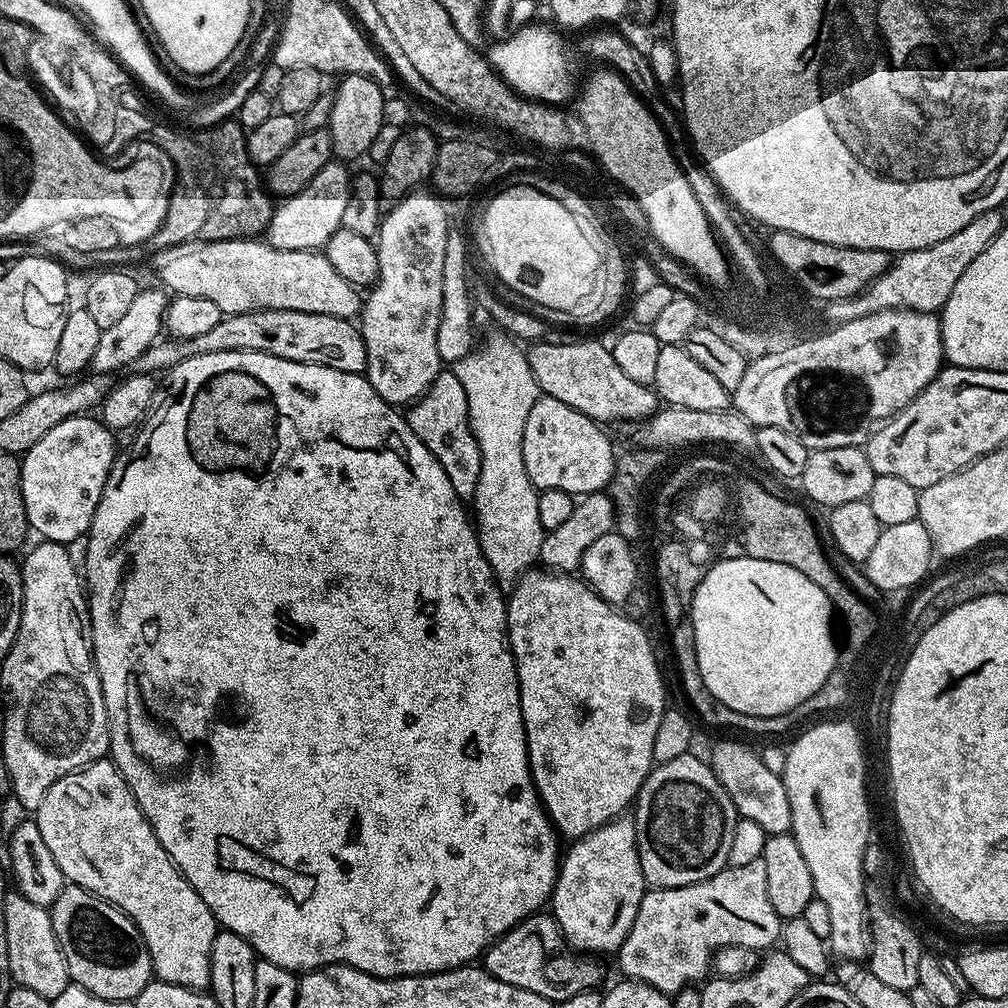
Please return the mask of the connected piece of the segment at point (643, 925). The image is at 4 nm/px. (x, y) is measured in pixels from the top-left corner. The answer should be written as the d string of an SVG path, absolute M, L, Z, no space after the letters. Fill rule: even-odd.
M761 858L746 866L729 866L690 886L645 891L634 918L634 926L630 926L630 934L626 934L618 950L620 968L629 980L647 984L665 994L679 994L692 986L695 980L703 981L709 975L707 972L713 967L714 954L718 949L746 946L763 950L770 947L776 939L781 939L780 928L782 932L782 918L770 904L770 894L766 892L766 862Z

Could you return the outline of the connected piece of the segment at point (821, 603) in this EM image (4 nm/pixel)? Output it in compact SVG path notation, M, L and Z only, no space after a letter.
M730 556L728 560L719 559L715 566L699 577L698 583L690 593L690 621L694 630L694 646L696 647L698 668L701 670L702 681L706 689L718 702L724 703L731 710L740 711L746 715L776 716L784 715L794 710L802 702L806 702L823 684L838 665L838 649L836 640L832 637L832 620L834 609L826 594L818 586L803 575L797 575L788 567L780 568L779 562L775 565L757 564L755 560L736 560Z

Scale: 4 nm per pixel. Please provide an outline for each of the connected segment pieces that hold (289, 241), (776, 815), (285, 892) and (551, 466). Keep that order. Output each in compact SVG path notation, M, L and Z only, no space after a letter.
M329 162L302 191L277 203L266 231L267 243L282 250L323 249L342 226L342 214L346 214L350 175L343 167L347 168L343 163Z
M724 740L713 746L710 763L718 782L722 782L734 802L737 813L743 819L758 822L758 826L762 826L769 836L791 833L790 798L786 798L786 786L781 773L769 770L766 762L762 762L757 749L747 748L736 740Z
M222 350L222 351L221 351L221 352L210 352L210 353L208 353L208 354L198 354L198 355L197 355L197 356L191 356L191 357L190 357L190 358L186 358L186 359L185 359L185 360L184 360L184 361L182 361L182 362L181 362L181 363L180 363L180 364L176 364L176 365L174 365L174 367L173 367L173 368L171 368L171 370L170 370L170 377L171 377L171 376L172 376L172 400L168 400L168 401L166 401L166 402L165 402L165 404L164 404L164 408L160 408L160 407L161 407L161 406L156 406L156 407L153 407L153 409L152 409L152 411L151 411L151 412L149 412L149 413L148 413L148 415L147 415L147 417L146 417L146 419L145 419L145 420L144 420L144 421L143 421L143 423L141 423L141 424L140 424L140 425L139 425L139 428L138 428L138 431L137 431L137 432L136 432L136 433L135 433L135 435L136 435L136 434L137 434L137 436L136 436L136 437L134 437L134 438L133 438L133 440L132 440L132 445L130 445L130 446L129 446L129 448L128 448L128 449L126 449L126 450L125 450L125 452L124 452L124 449L123 449L123 451L121 451L121 452L120 452L120 453L119 453L119 455L117 455L117 458L116 458L116 460L115 460L115 461L114 461L114 463L113 463L113 464L112 464L112 469L111 469L111 470L110 470L110 474L109 474L109 475L108 475L108 477L107 477L107 478L106 478L106 486L105 486L105 487L104 487L104 489L103 489L103 490L102 490L102 498L101 498L101 499L100 499L100 501L99 501L99 502L98 502L98 510L97 510L97 511L96 511L96 513L95 513L95 514L94 514L94 518L93 518L93 519L92 519L92 525L90 525L90 527L88 527L88 530L87 530L87 533L86 533L86 541L87 541L87 540L88 540L88 553L86 553L86 554L85 554L85 556L84 556L84 564L83 564L83 560L82 560L82 568L83 568L83 571L84 571L84 572L85 572L85 573L86 573L86 592L87 592L87 596L86 596L86 599L87 599L87 601L88 601L88 616L89 616L89 617L90 617L90 619L91 619L91 620L92 620L92 659L93 659L93 660L95 660L95 662L96 662L96 673L97 673L97 674L98 674L98 678L99 678L99 679L100 679L100 685L101 685L101 686L102 686L102 694L103 694L103 695L104 695L104 705L105 705L105 706L106 706L106 710L107 710L107 711L108 711L108 733L109 733L109 734L110 734L110 742L109 742L109 743L108 743L108 746L109 746L109 749L110 749L110 759L111 759L111 761L112 761L112 763L113 763L113 764L115 764L115 765L116 765L116 769L118 769L118 771L120 771L120 773L121 773L121 774L122 774L122 775L124 775L124 780L125 780L125 781L126 781L126 783L127 783L127 784L128 784L128 788L129 788L129 790L130 790L130 791L131 791L131 792L132 792L132 793L133 793L133 794L134 794L134 798L135 798L135 799L136 799L136 801L137 801L137 802L138 802L138 806L139 806L139 807L140 807L140 809L141 809L141 810L142 810L142 811L144 811L144 816L145 816L145 817L146 817L146 819L147 819L147 820L148 820L148 821L149 821L149 822L150 822L150 826L151 826L151 827L152 827L152 829L153 829L153 830L154 830L154 834L155 834L155 835L156 835L156 837L157 837L157 838L158 838L158 842L162 842L162 846L163 846L163 847L164 847L164 849L166 849L166 851L167 851L167 852L168 852L168 857L170 857L170 858L171 858L171 860L173 860L173 861L174 861L174 862L175 862L175 863L176 863L176 867L177 867L177 868L179 868L179 869L180 869L180 872L181 872L181 873L182 873L182 874L183 874L183 875L184 875L184 876L185 876L185 878L187 878L187 880L189 880L189 882L190 882L190 883L191 883L191 884L192 884L192 885L193 885L193 886L194 886L194 890L195 890L195 891L196 891L196 893L197 893L197 894L198 894L198 895L200 895L200 897L201 897L201 898L202 898L202 902L206 902L206 906L210 906L210 910L211 910L211 911L212 911L212 913L213 913L213 914L215 914L215 916L216 916L216 922L217 922L217 925L219 925L219 927L220 927L220 928L221 928L221 929L224 929L224 930L227 930L227 931L230 931L230 932L233 932L233 933L234 933L234 934L238 934L238 935L239 935L239 936L241 936L241 937L242 937L242 938L246 938L246 939L247 939L247 940L248 940L248 942L249 942L249 944L251 944L251 946L252 946L252 948L253 948L253 950L255 950L255 951L256 951L256 954L257 954L257 957L260 957L260 958L263 958L263 959L265 959L265 960L269 960L269 961L270 961L270 962L274 962L274 963L275 963L275 964L277 964L277 965L278 965L278 966L282 966L282 967L283 967L283 968L288 968L288 969L289 969L289 970L291 970L291 971L292 971L292 972L294 972L294 973L297 973L297 974L303 974L303 973L306 973L306 972L310 972L310 971L312 971L312 969L313 969L313 968L322 968L322 967L325 967L325 966L327 966L327 965L329 965L329 964L349 964L349 965L350 965L350 967L352 967L352 968L357 968L357 969L358 969L358 970L362 970L362 971L363 971L363 972L365 972L365 973L366 973L366 974L370 974L370 975L371 975L371 976L425 976L425 975L426 975L426 974L430 974L430 973L431 973L431 972L445 972L445 971L446 971L446 970L450 970L450 969L451 969L451 968L463 968L463 967L465 967L465 966L468 966L468 965L471 965L471 964L472 964L472 963L473 963L473 961L475 961L475 960L472 960L472 959L474 959L474 958L475 958L475 956L476 956L476 955L477 955L477 956L476 956L476 959L477 959L477 957L479 957L479 956L480 956L480 955L481 955L481 953L483 953L483 952L484 952L484 951L485 951L485 950L487 950L487 948L489 948L489 947L490 947L490 945L491 945L491 944L492 944L492 943L493 943L493 942L495 942L495 941L496 941L496 939L497 939L497 938L498 938L498 937L499 937L499 936L501 936L501 934L503 934L503 933L504 933L504 932L509 932L509 930L511 930L511 928L512 928L512 927L513 927L513 926L514 926L514 925L515 925L515 924L519 924L519 923L520 923L520 921L522 921L522 920L525 920L525 918L527 918L527 916L531 916L531 915L533 915L533 914L536 914L536 913L539 913L539 912L540 912L540 911L541 911L541 909L543 909L543 908L540 908L540 907L542 907L542 906L543 906L543 904L544 904L544 907L545 907L545 905L547 905L547 904L548 904L548 903L549 903L549 900L550 900L550 897L551 897L551 894L552 894L552 891L553 891L553 890L554 890L554 886L555 886L555 885L556 885L556 873L557 873L557 872L559 872L559 870L560 870L560 862L561 862L561 859L562 859L562 848L559 848L559 846L558 846L558 845L556 845L556 840L557 840L557 841L558 841L558 836L557 836L557 833L556 833L556 832L555 832L555 831L554 831L554 828L553 828L553 825L552 825L552 824L551 824L551 823L550 823L550 821L549 821L549 819L548 819L548 813L547 813L547 812L545 812L545 810L544 810L544 805L543 805L543 804L541 804L541 802L540 802L540 797L539 797L539 796L537 796L537 795L536 795L536 783L535 783L535 782L533 782L533 781L532 781L532 767L530 767L530 765L528 765L528 743L527 743L527 742L526 742L526 734L525 734L525 733L524 733L524 719L523 719L523 718L522 718L522 706L521 706L521 705L520 705L520 683L519 683L519 682L518 682L518 678L517 678L517 677L516 677L516 659L514 659L514 658L513 658L513 657L512 657L512 648L511 648L511 647L510 647L510 645L508 645L508 609L507 609L507 607L506 607L506 600L505 600L505 597L504 597L504 596L503 596L503 595L502 595L502 596L501 596L501 597L500 597L500 591L502 591L502 588L501 588L501 585L500 585L500 584L498 584L498 583L497 583L497 580L496 580L496 579L495 579L495 577L494 577L494 576L493 576L493 575L492 575L492 570L491 570L491 566L489 566L489 564L488 564L488 562L487 562L487 560L486 560L486 558L485 558L485 557L484 557L484 556L483 556L483 550L481 550L481 548L480 548L480 538L479 538L479 535L478 535L478 532L477 532L477 529L476 529L476 528L475 528L475 527L474 527L474 524L473 524L473 521L472 521L472 520L471 520L471 519L470 519L470 516L469 516L469 513L468 513L468 516L467 516L467 514L466 514L466 513L464 513L464 508L463 508L463 506L465 506L465 505L464 505L464 504L463 504L463 503L462 503L462 500L461 500L461 499L460 499L460 497L458 497L458 496L456 496L456 494L455 494L455 492L454 492L454 487L452 487L452 485L451 485L451 484L450 484L450 480L449 480L449 479L448 479L448 477L447 477L447 476L446 476L446 472L445 472L445 471L444 471L444 470L443 470L443 468L442 468L442 466L440 466L440 465L439 465L439 462L437 462L437 461L436 461L436 460L435 460L435 456L434 456L434 454L432 454L432 453L431 453L431 452L430 452L430 450L428 450L428 449L427 449L427 448L426 448L426 446L424 446L424 445L423 445L423 442L422 442L422 441L420 441L420 440L419 440L419 439L418 439L418 437L416 437L416 436L415 436L415 435L414 435L414 433L412 433L412 432L411 432L411 428L410 428L410 426L409 426L409 425L408 425L408 424L407 424L407 422L406 422L406 420L405 420L405 417L404 417L404 416L403 416L403 415L401 415L401 413L400 413L400 412L399 412L399 411L397 411L397 409L396 409L396 408L395 408L395 407L393 407L393 405L390 405L390 404L387 404L387 402L386 402L386 401L385 401L385 400L384 400L384 399L382 399L382 398L381 398L381 396L380 396L380 395L379 395L379 394L378 394L378 393L376 393L376 391L375 391L375 390L374 390L374 386L370 386L370 382L369 382L369 381L368 381L368 378L367 378L367 375L364 375L364 374L361 374L361 373L358 373L358 372L343 372L343 371L342 371L342 370L330 370L330 369L329 369L329 368L327 368L327 367L326 367L326 366L310 366L310 365L309 365L309 364L303 364L303 363L302 363L302 362L290 362L290 361L289 361L289 360L287 360L287 359L286 359L286 358L278 358L278 357L277 357L277 356L271 356L271 355L270 355L270 354L266 354L266 353L265 353L265 352L239 352L239 351L238 351L238 350Z
M541 394L534 406L530 406L530 414L526 417L526 430L522 430L522 462L526 462L526 474L530 474L532 485L540 492L562 490L573 498L605 491L616 469L618 452L617 449L612 449L611 438L600 428L603 427L597 421L566 406L566 402L558 402L558 398Z

